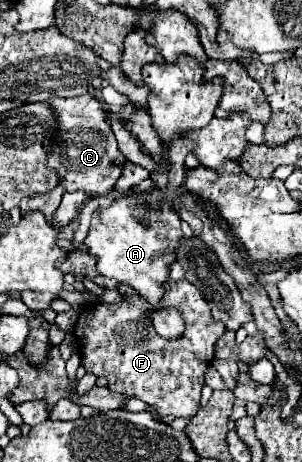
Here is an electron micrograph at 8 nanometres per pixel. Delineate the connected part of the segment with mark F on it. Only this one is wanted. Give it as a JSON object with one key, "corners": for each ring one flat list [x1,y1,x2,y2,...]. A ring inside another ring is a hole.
{"corners":[[170,280,170,284,166,286,166,296,162,296,162,304,156,308,156,310,162,310,162,308,180,310,186,328,182,338,176,338,176,340,166,340,158,332,154,332,154,326,146,316,150,312,150,304,146,304,146,300,138,296,138,292,128,288,128,284,118,284,118,292,122,294,122,302,88,304,82,308,82,312,76,318,74,336,78,340,82,366,86,368,86,372,94,376,104,376,112,392,126,394,128,398,138,398,150,404,152,408,156,408,160,416,172,416,172,418,196,416,196,412,200,410,200,392,204,386,204,372,214,358,214,346,220,340,220,336,226,332,226,326,212,318,208,304,202,300,202,292,188,280,178,280,178,282]]}

